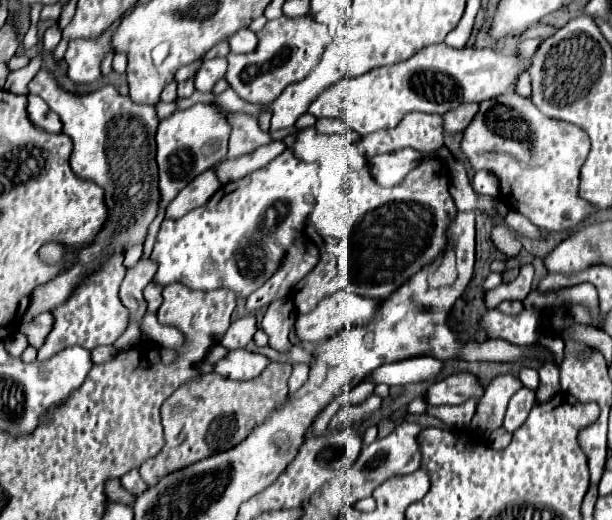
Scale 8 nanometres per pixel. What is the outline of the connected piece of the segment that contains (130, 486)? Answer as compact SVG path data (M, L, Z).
M131 470L131 472L127 472L123 478L121 478L121 484L123 484L123 488L125 490L129 490L131 494L135 494L135 496L139 496L139 494L143 494L149 486L141 480L141 476L139 476L139 470Z

